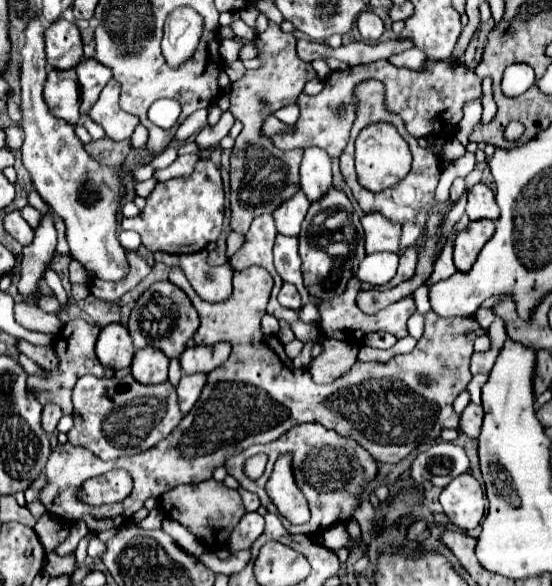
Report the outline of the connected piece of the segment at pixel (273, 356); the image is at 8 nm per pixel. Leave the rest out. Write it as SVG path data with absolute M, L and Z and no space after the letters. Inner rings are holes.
M254 265L236 271L232 299L224 303L202 301L180 267L170 269L170 281L190 297L200 315L200 329L194 333L194 341L200 345L228 341L232 353L224 365L208 373L208 383L194 409L154 447L116 461L102 461L86 447L74 447L72 443L56 445L46 465L48 485L40 493L40 501L46 505L48 513L62 521L74 523L84 519L88 529L96 533L118 529L132 519L148 497L160 497L182 483L206 481L224 459L254 443L270 443L300 423L320 423L326 429L354 439L378 463L398 463L416 447L436 441L442 429L460 431L460 417L454 413L452 403L472 379L470 357L474 339L488 333L472 317L444 319L434 311L428 311L424 317L424 335L418 339L412 353L394 355L386 363L356 361L352 369L334 383L318 385L312 381L308 369L296 371L292 367L292 361L286 357L284 345L276 335L266 335L262 331L260 321L266 313L266 303L274 285L264 267ZM108 469L124 469L134 479L134 491L126 501L100 507L80 501L78 489L82 483L104 475Z

